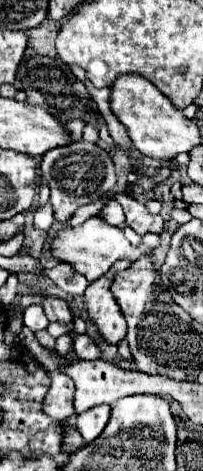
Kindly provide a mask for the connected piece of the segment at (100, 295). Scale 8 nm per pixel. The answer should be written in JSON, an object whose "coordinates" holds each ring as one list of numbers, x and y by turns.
{"coordinates":[[130,259,116,261,104,277,90,283,88,289,84,291,84,311,88,313,90,321,96,325,102,341,108,345,118,345,126,335,126,321,118,309,118,303,110,293,110,283,114,273,126,269,128,265]]}

